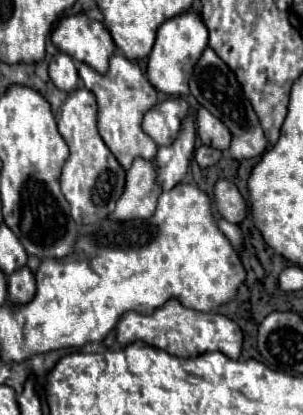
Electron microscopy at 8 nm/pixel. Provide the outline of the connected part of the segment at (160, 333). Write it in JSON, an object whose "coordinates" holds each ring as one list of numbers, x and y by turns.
{"coordinates":[[167,300,161,308,157,308,149,316,139,312,125,312,117,324,117,340,123,348,135,340,141,340,179,358,191,358,205,352,221,352,231,360,237,360,241,354,243,334,241,328,227,316,197,312,185,308,179,300]]}

